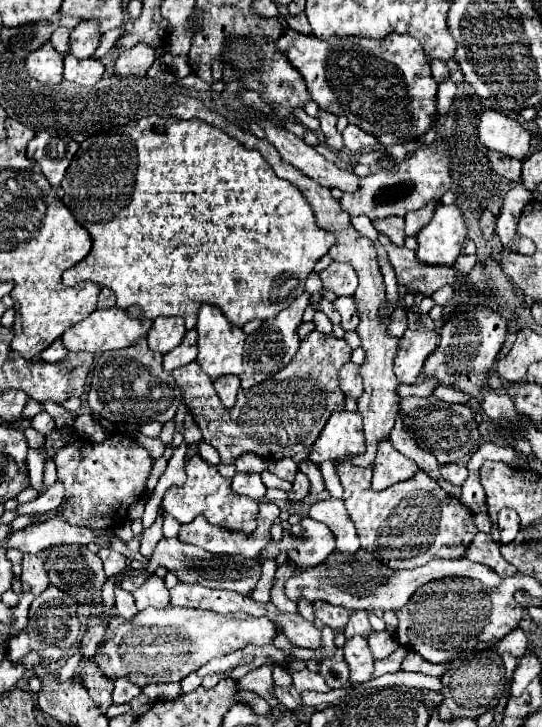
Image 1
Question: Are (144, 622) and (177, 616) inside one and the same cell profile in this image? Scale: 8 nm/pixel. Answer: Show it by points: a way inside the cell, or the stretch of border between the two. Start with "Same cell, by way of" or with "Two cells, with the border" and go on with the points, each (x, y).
Same cell, by way of (161, 618)

